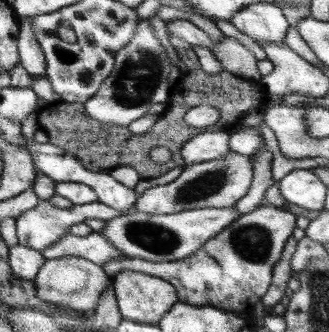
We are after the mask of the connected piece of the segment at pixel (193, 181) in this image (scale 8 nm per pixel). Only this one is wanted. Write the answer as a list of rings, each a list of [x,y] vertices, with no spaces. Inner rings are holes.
[[[230,150],[226,157],[213,159],[185,166],[185,169],[168,185],[153,187],[144,191],[134,202],[137,212],[155,214],[172,214],[175,212],[199,208],[224,208],[235,205],[249,189],[253,182],[253,164],[251,156]]]

